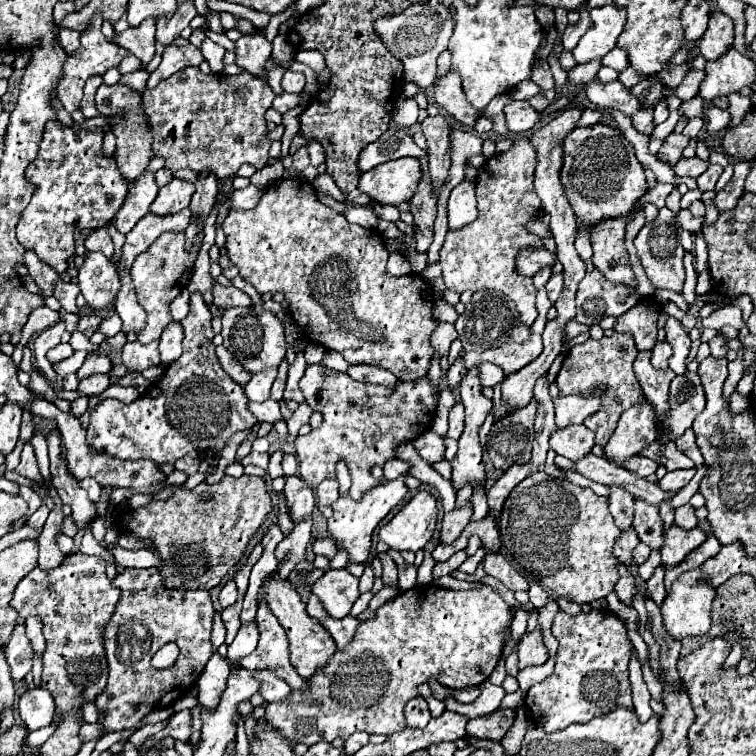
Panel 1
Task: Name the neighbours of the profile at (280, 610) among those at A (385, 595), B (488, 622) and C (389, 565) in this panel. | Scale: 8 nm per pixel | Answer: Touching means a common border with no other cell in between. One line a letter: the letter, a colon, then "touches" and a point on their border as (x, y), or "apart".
A: apart
B: touches (324, 663)
C: apart

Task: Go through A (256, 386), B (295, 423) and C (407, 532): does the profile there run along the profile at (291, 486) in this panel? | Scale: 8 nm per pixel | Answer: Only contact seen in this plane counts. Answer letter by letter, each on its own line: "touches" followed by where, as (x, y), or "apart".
A: apart
B: apart
C: apart

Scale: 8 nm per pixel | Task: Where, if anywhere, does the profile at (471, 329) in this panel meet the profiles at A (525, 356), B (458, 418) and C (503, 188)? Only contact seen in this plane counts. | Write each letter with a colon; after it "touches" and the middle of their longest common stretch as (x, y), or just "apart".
A: touches (500, 345)
B: apart
C: touches (510, 300)

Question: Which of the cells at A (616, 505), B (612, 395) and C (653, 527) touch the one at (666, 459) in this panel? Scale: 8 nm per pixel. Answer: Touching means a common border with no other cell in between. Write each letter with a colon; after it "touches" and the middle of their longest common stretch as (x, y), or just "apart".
A: apart
B: apart
C: apart

